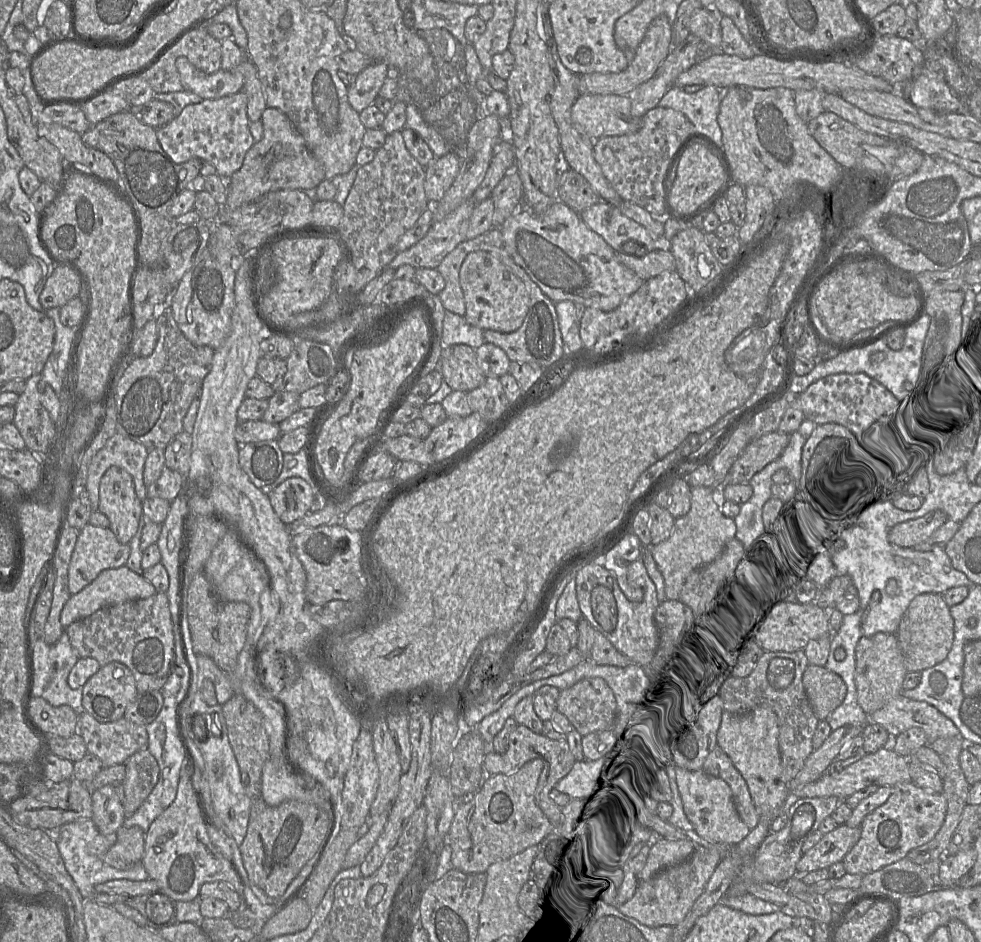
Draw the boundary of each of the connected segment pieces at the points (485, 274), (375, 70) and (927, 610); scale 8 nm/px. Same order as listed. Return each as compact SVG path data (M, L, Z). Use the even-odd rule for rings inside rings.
M486 251L469 253L459 270L459 282L465 299L466 321L483 330L503 333L519 329L529 310L529 293L512 270Z
M371 62L357 74L355 83L348 87L348 101L356 112L360 113L374 103L389 70L384 62Z
M925 593L909 604L896 632L907 672L923 671L942 662L954 640L954 619L942 594Z

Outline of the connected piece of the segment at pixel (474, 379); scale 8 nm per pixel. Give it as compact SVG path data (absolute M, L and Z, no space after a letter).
M456 344L442 349L439 370L452 390L469 392L481 386L485 374L477 363L476 349Z

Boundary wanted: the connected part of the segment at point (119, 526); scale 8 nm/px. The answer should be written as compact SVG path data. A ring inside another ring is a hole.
M112 466L103 475L98 511L109 519L109 528L117 540L129 544L137 532L143 505L131 475L124 469Z

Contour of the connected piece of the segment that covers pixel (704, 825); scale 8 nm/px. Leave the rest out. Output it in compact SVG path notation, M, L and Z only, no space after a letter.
M678 767L678 785L685 815L699 836L708 841L737 845L750 833L751 829L743 822L736 810L731 788L724 780L704 770Z

